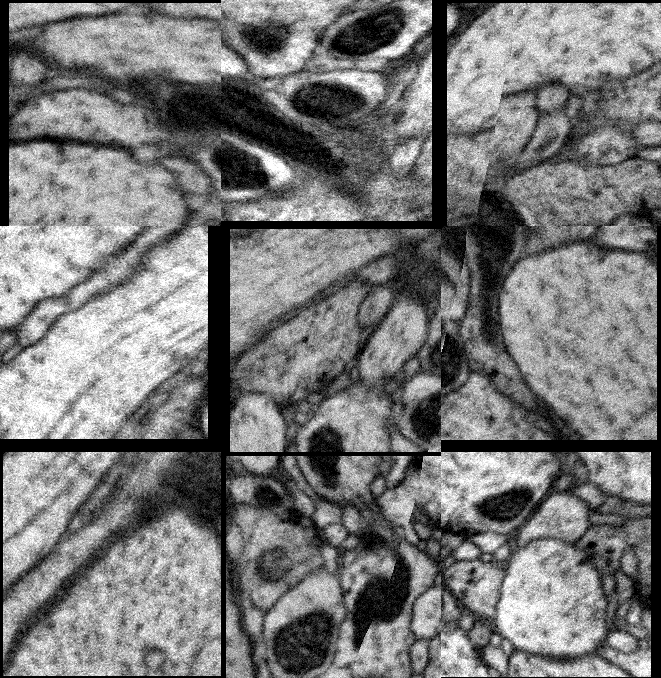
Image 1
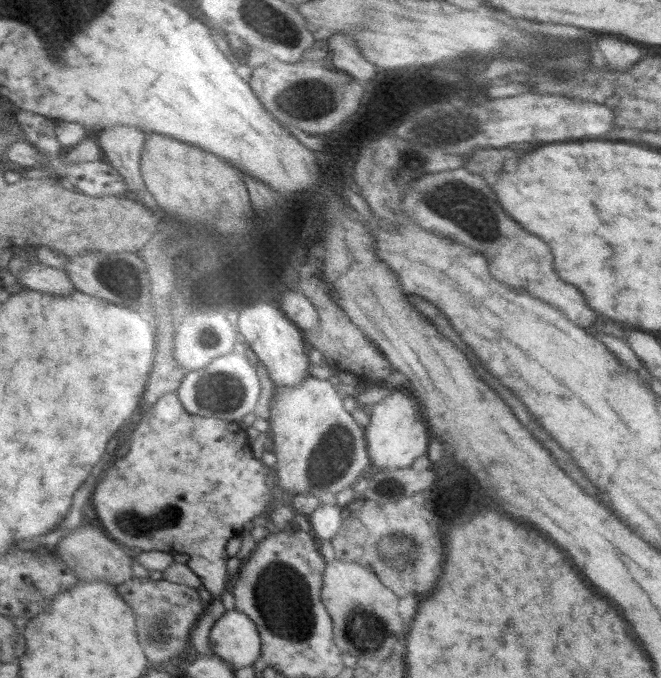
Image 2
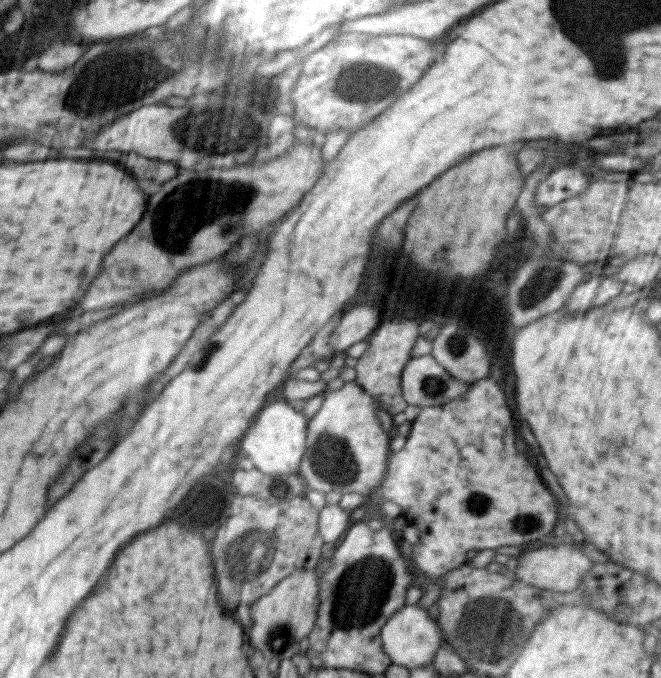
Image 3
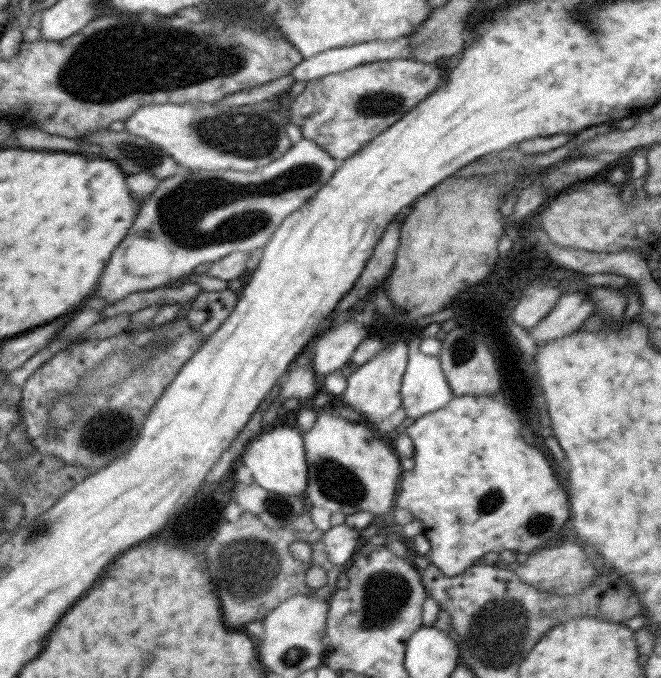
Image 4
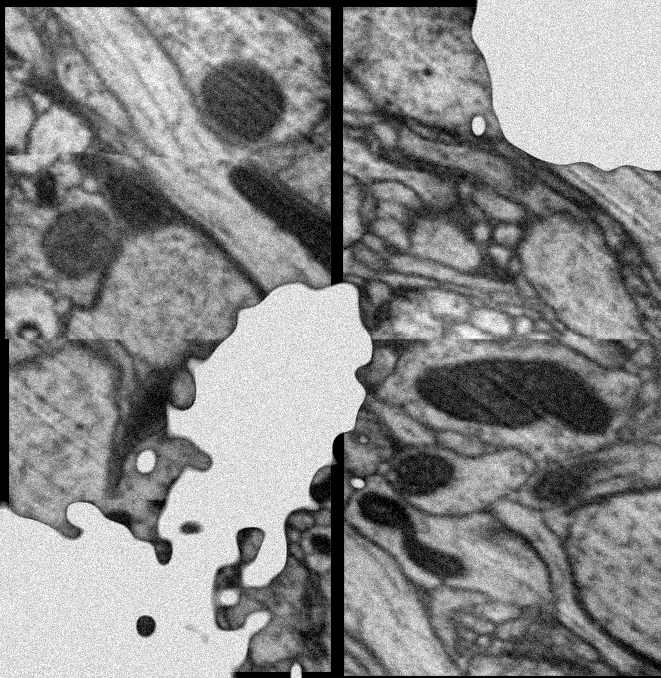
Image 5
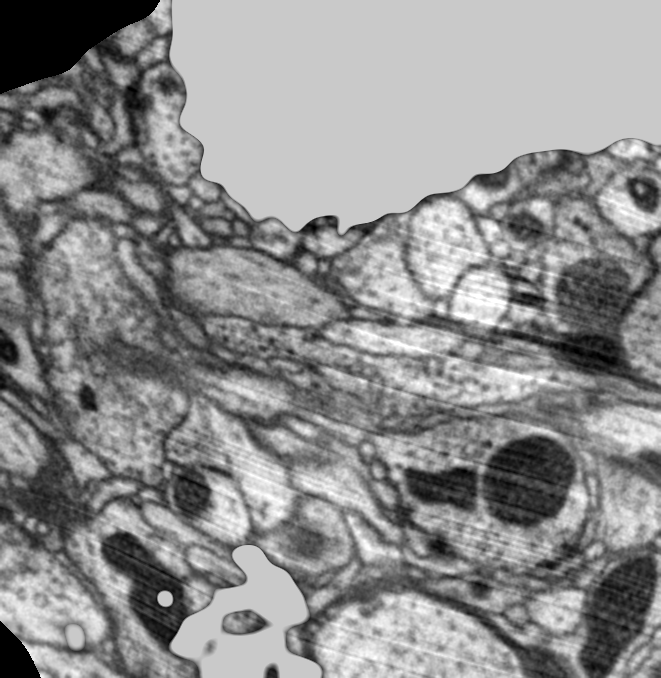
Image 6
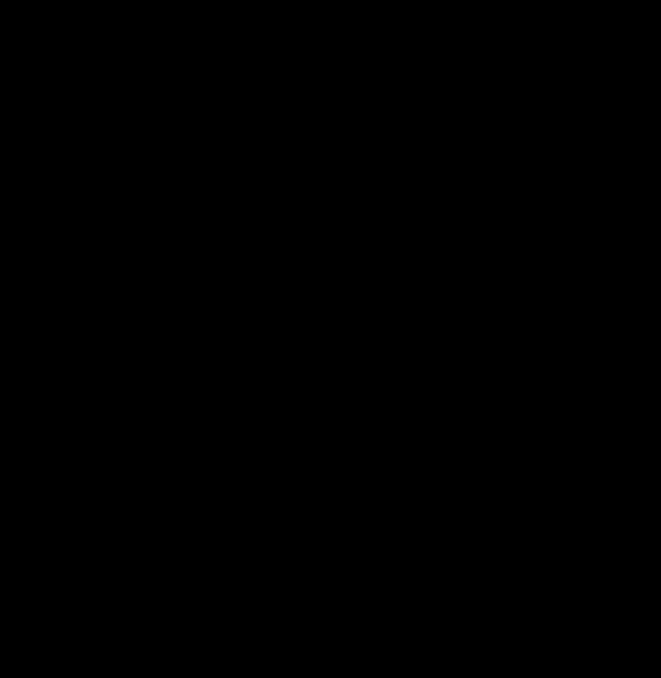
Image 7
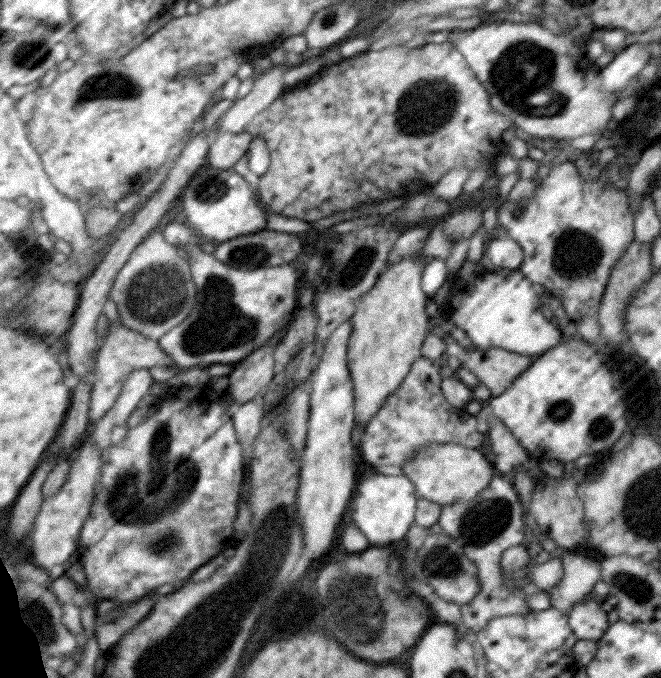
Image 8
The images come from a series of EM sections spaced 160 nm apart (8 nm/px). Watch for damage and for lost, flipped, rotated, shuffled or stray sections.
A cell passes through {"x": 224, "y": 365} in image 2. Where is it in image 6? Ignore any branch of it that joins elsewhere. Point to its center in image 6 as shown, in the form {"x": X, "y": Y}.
{"x": 322, "y": 241}

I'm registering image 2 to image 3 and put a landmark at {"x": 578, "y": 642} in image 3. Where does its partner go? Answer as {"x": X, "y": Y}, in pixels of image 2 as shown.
{"x": 84, "y": 639}

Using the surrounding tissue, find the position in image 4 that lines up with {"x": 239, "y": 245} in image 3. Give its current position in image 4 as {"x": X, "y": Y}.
{"x": 245, "y": 239}

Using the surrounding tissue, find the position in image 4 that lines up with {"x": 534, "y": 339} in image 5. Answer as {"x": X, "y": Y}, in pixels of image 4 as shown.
{"x": 151, "y": 3}

